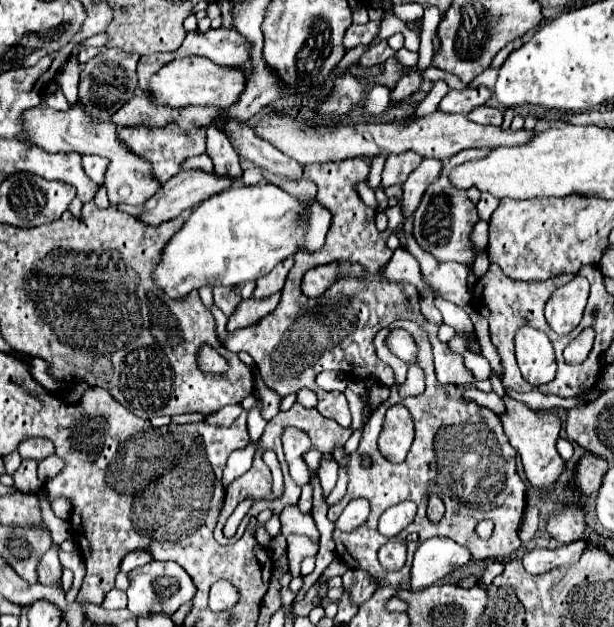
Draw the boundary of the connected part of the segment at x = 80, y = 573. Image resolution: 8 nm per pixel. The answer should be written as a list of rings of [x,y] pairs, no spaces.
[[[59,549],[59,559],[63,563],[63,567],[71,569],[74,574],[73,585],[67,593],[65,593],[65,598],[68,603],[73,603],[76,601],[77,593],[82,585],[83,579],[85,577],[85,563],[81,559],[81,553],[79,551],[73,551],[73,553],[65,553]]]

